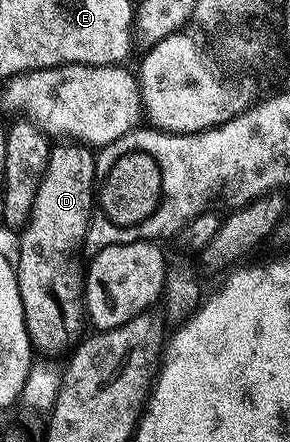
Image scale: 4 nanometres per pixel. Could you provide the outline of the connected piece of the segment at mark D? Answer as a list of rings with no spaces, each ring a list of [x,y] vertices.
[[[74,139],[63,142],[63,145],[51,144],[46,170],[40,179],[30,217],[20,230],[22,238],[18,241],[18,261],[16,257],[20,299],[24,303],[24,319],[26,329],[30,332],[30,340],[34,343],[44,341],[52,347],[66,344],[81,327],[82,321],[84,325],[84,281],[79,270],[78,273],[74,270],[74,261],[70,256],[78,244],[86,241],[90,219],[96,212],[95,150]]]

